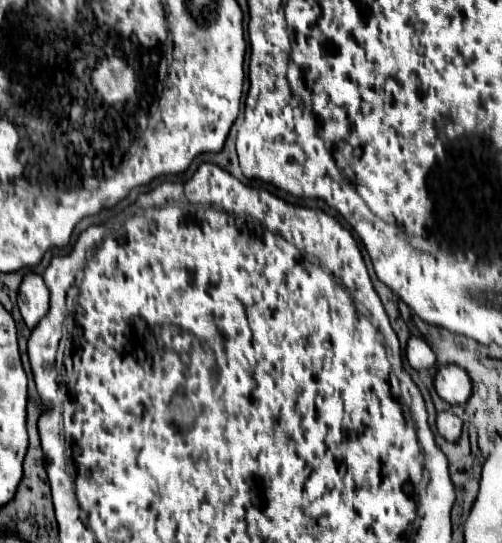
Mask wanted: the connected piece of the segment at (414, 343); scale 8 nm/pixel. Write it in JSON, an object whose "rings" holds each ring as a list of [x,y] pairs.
{"rings":[[[410,337],[408,345],[406,345],[406,359],[410,363],[412,369],[422,371],[422,369],[430,369],[436,363],[436,355],[430,349],[430,345],[420,339],[420,337]]]}

